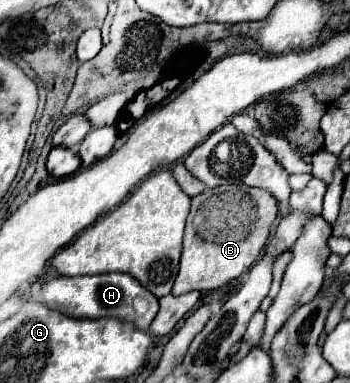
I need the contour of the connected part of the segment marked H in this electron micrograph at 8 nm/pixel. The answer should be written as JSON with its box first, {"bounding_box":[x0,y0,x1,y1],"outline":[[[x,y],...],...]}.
{"bounding_box":[38,274,158,330],"outline":[[[98,274],[98,276],[58,276],[42,284],[38,302],[46,304],[52,310],[62,312],[72,318],[102,318],[116,316],[120,320],[134,322],[140,330],[148,330],[150,322],[158,312],[158,298],[152,296],[136,278],[128,274]]]}

